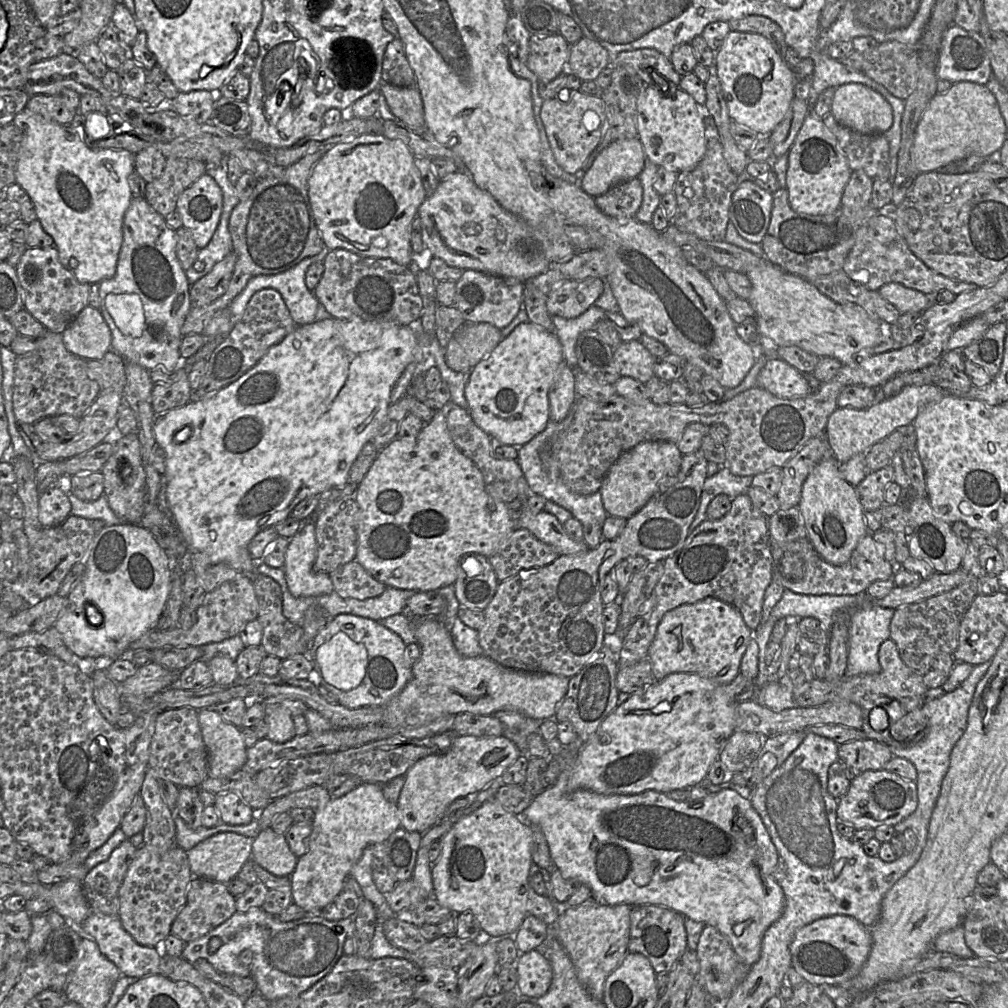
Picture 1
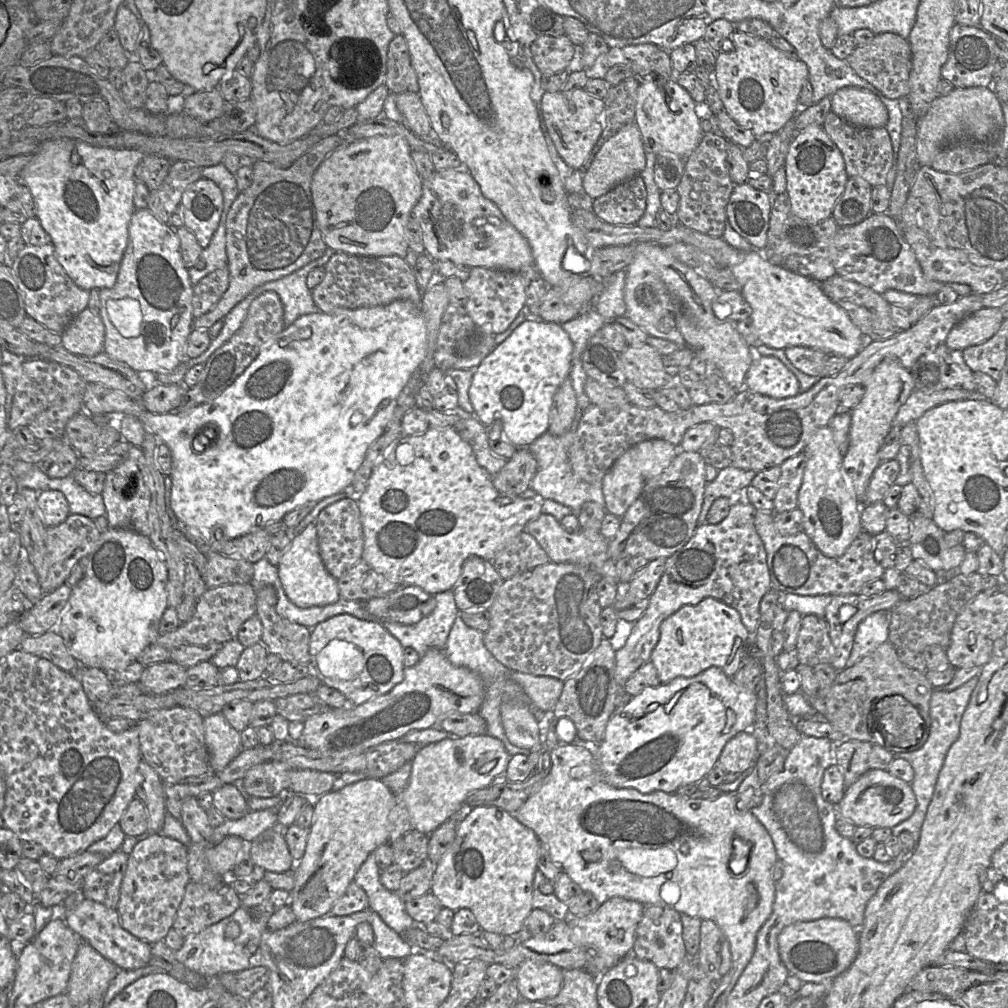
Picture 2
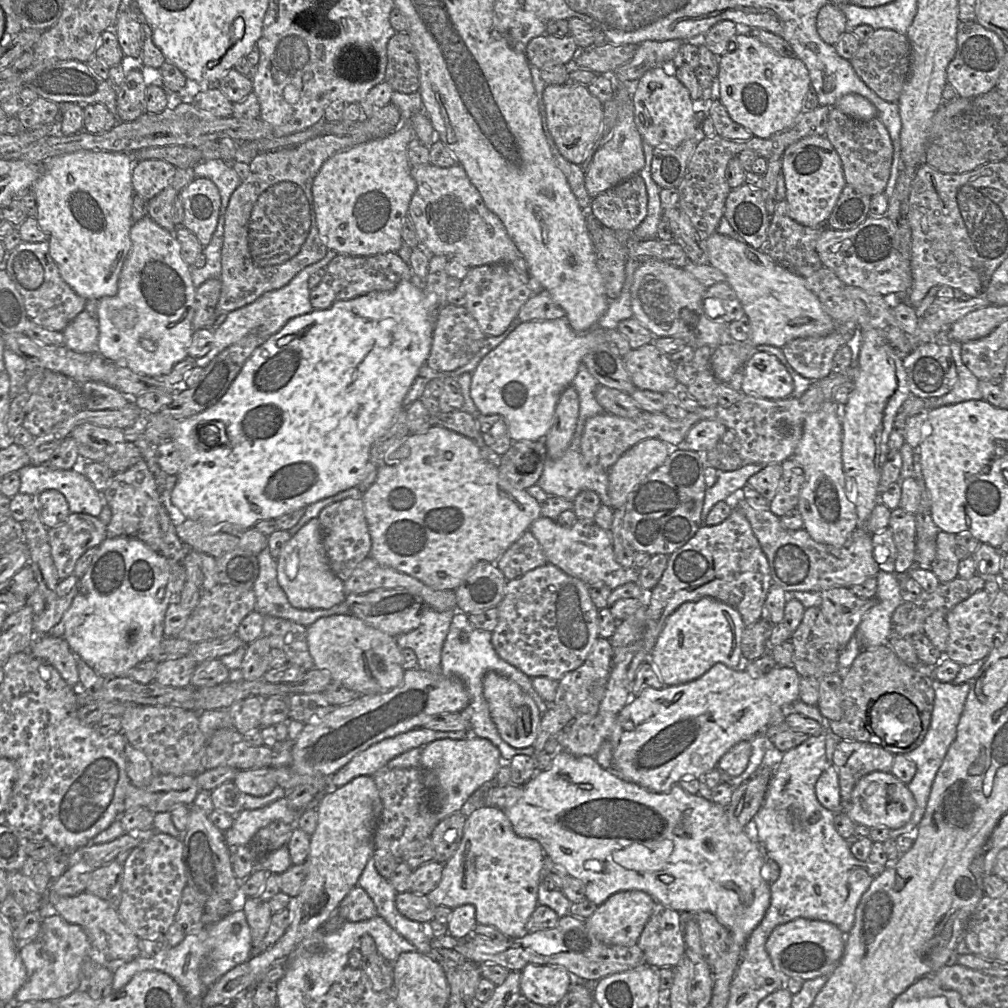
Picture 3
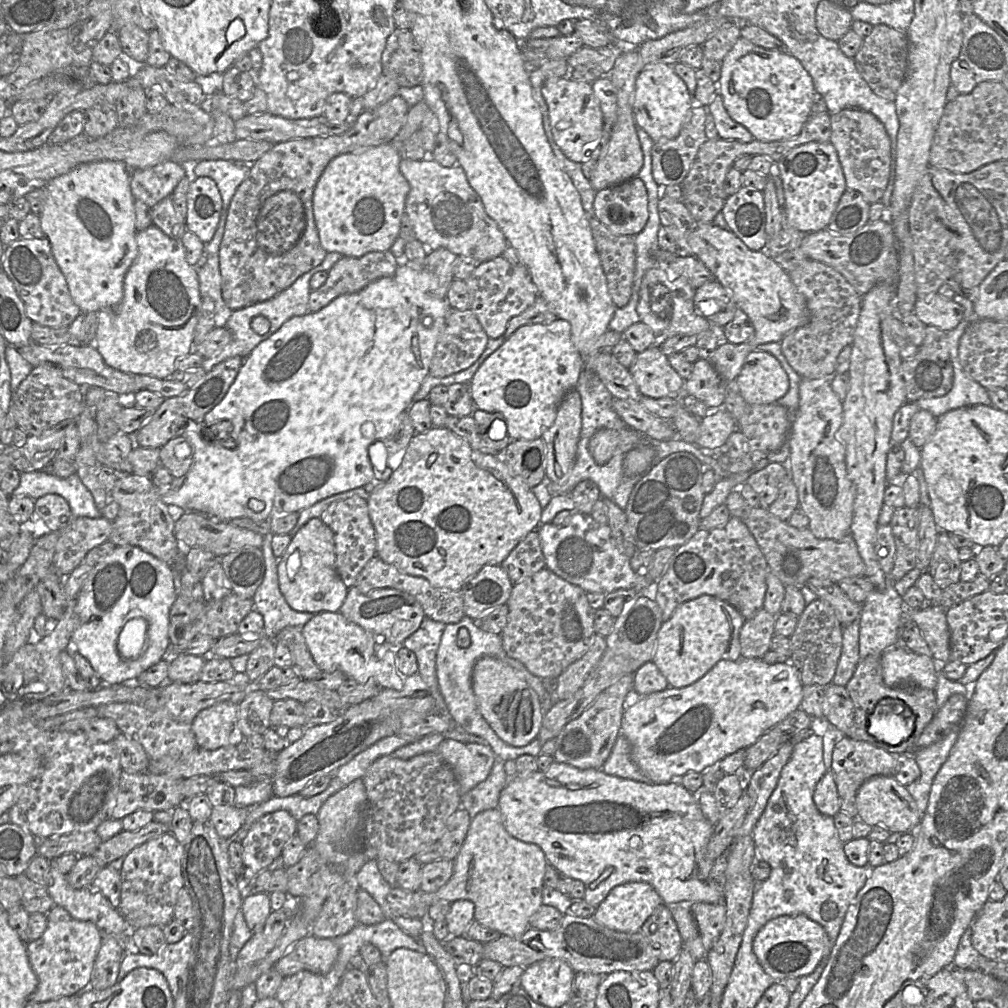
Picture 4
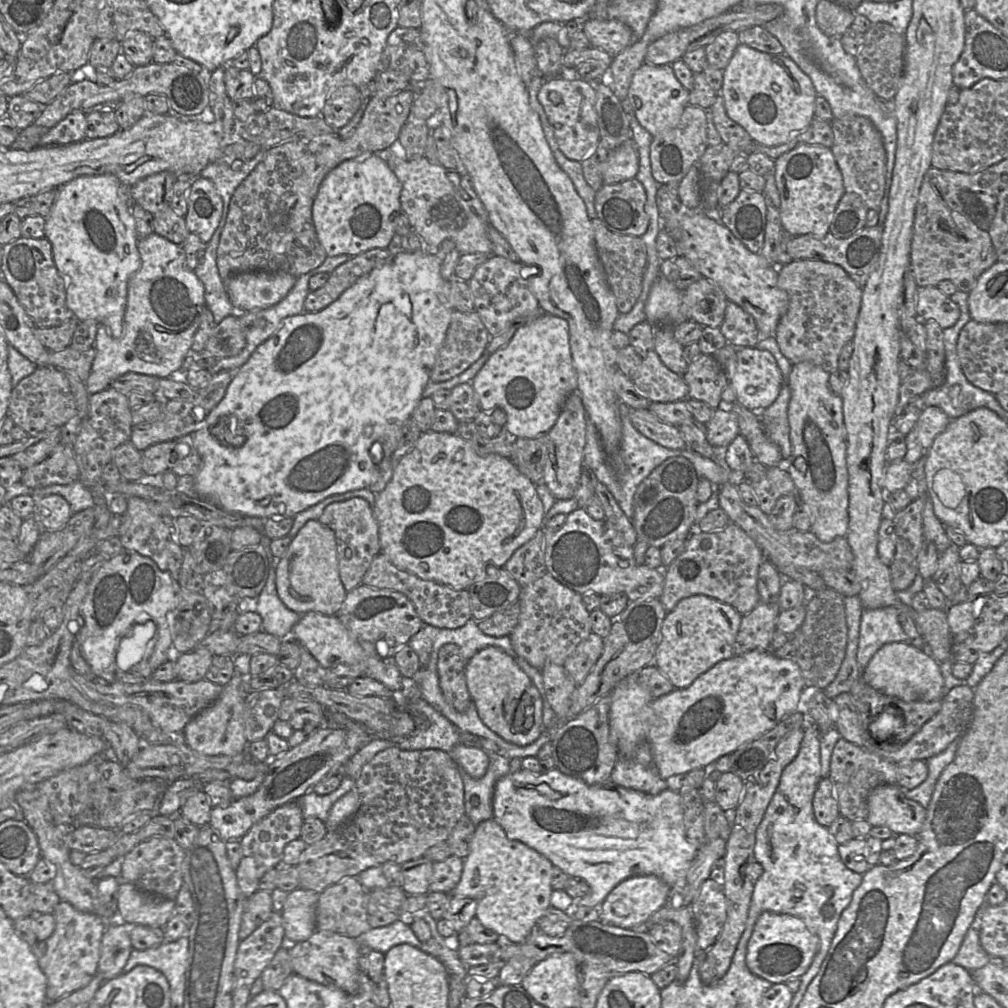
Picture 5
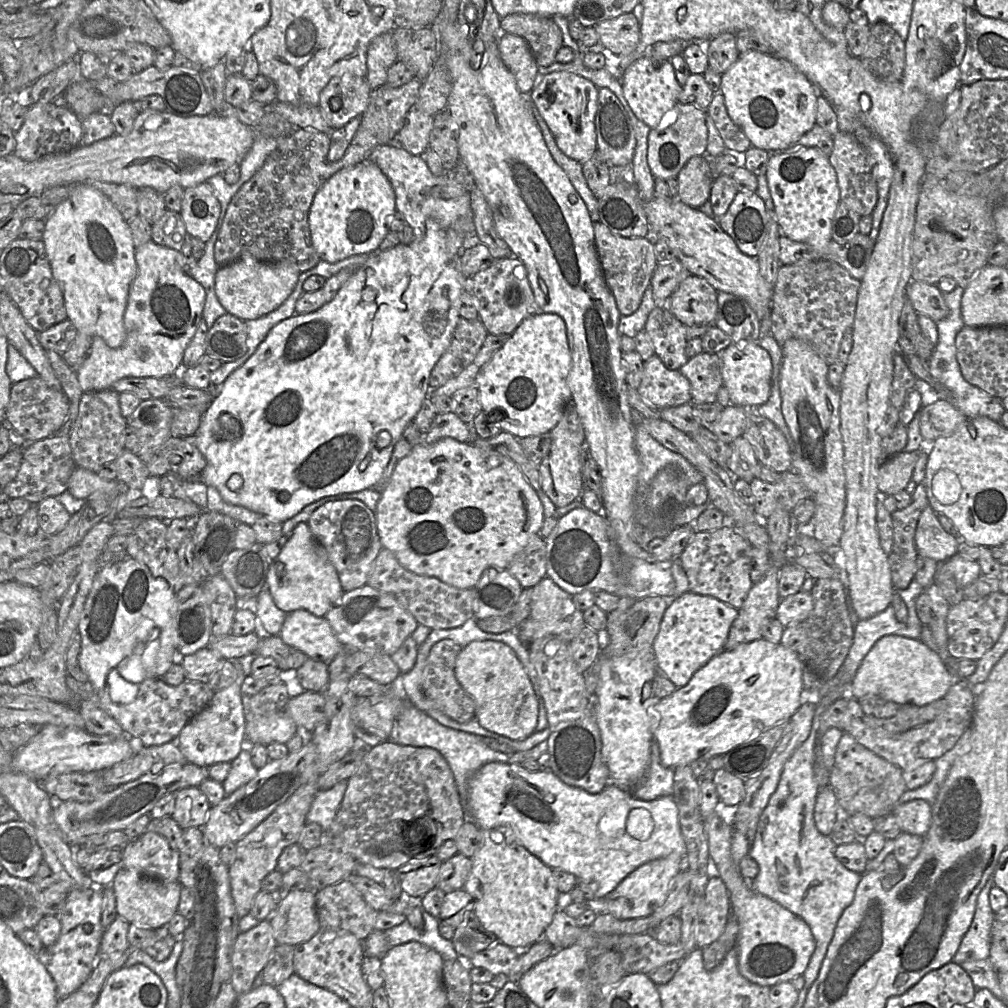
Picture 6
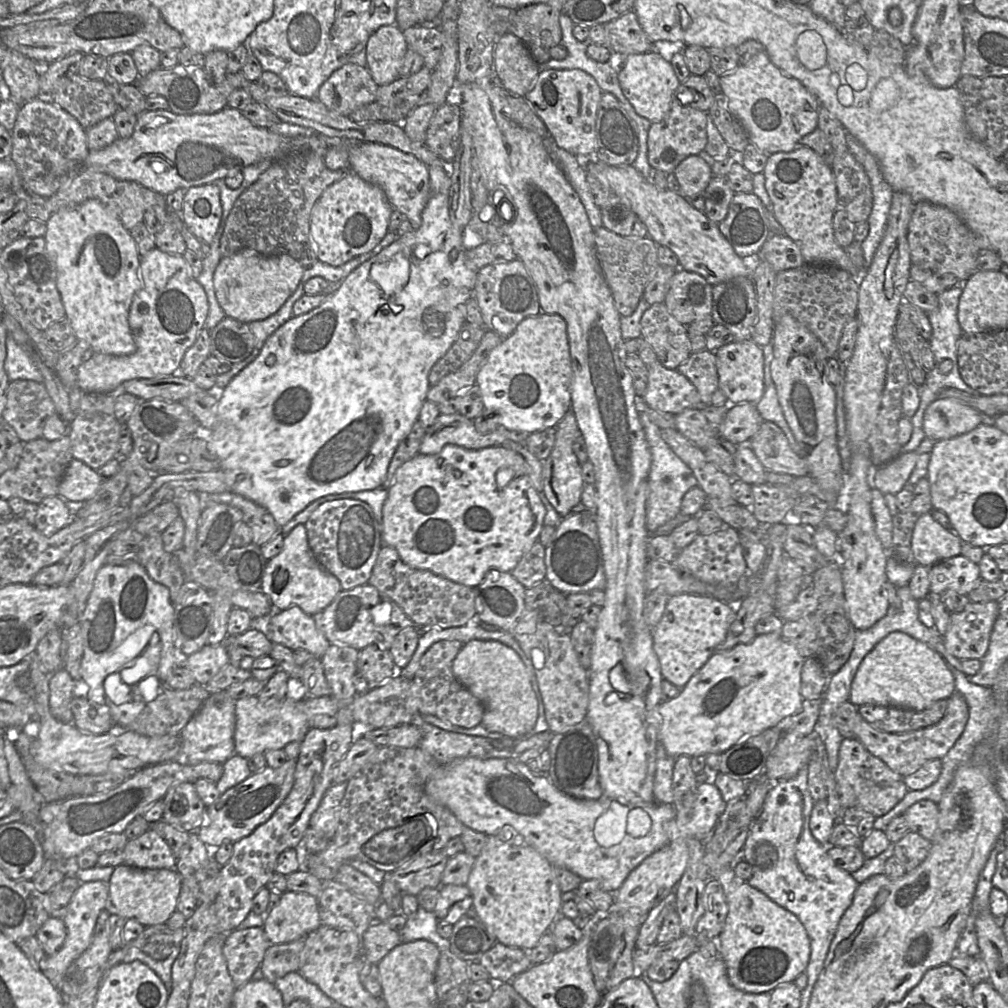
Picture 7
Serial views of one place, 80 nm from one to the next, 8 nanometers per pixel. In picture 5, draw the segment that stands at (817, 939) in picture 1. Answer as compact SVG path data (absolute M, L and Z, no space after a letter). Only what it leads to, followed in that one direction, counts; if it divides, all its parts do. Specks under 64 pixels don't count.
M765 911L758 917L747 944L749 970L772 984L800 978L811 965L819 948L819 938L796 916Z

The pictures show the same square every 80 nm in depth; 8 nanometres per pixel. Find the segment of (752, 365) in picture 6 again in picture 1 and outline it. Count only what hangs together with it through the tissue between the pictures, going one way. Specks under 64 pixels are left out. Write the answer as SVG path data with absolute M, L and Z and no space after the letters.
M767 357L757 377L757 387L776 397L794 399L807 396L813 390L803 374L779 357Z

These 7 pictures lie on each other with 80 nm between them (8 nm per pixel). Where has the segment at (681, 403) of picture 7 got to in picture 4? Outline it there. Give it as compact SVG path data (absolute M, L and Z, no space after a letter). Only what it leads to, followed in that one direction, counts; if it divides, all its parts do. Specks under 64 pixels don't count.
M658 345L637 353L629 372L642 396L679 398L685 392L685 380L672 368Z

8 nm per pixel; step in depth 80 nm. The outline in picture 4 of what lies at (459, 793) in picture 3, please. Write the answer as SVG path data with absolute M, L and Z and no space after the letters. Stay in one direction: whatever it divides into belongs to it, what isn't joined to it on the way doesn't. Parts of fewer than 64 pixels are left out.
M444 739L437 748L451 766L463 796L489 776L496 755L489 745Z

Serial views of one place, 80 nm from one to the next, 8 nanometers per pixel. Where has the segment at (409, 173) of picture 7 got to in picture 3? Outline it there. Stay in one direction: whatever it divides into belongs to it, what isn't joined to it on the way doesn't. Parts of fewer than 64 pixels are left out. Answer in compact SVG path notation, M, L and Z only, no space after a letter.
M427 163L412 166L416 191L408 208L420 246L429 255L442 255L463 261L470 268L486 264L511 264L522 256L503 223L484 204L464 168L457 164L441 168Z

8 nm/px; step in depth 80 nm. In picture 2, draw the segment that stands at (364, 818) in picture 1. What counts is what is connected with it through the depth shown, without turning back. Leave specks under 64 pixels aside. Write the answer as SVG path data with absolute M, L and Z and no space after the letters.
M372 777L318 798L305 854L294 867L295 885L290 892L289 905L296 921L305 922L331 913L367 857L380 845L388 843L389 814L395 803L390 789L381 779Z

